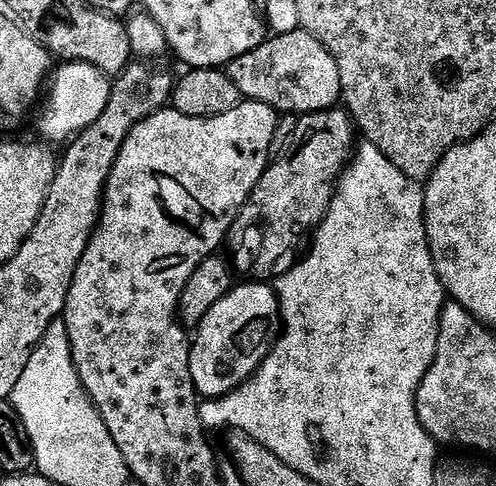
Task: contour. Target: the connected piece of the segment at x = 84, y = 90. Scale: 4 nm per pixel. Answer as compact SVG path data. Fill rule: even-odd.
M69 60L61 65L64 66L61 69L59 66L50 77L50 88L43 102L44 110L40 113L40 129L49 137L47 138L49 142L63 141L64 143L102 115L110 99L113 82L109 74L100 72L98 67L85 61Z

